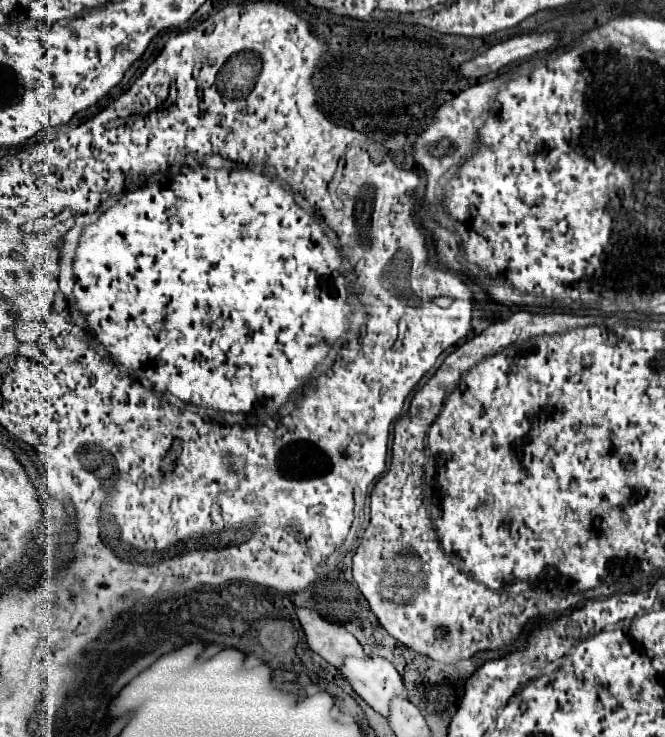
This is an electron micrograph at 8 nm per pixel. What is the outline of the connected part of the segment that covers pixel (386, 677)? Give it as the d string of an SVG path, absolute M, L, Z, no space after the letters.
M380 656L344 658L340 674L348 680L352 690L382 716L388 716L388 704L394 696L408 696L402 676Z

